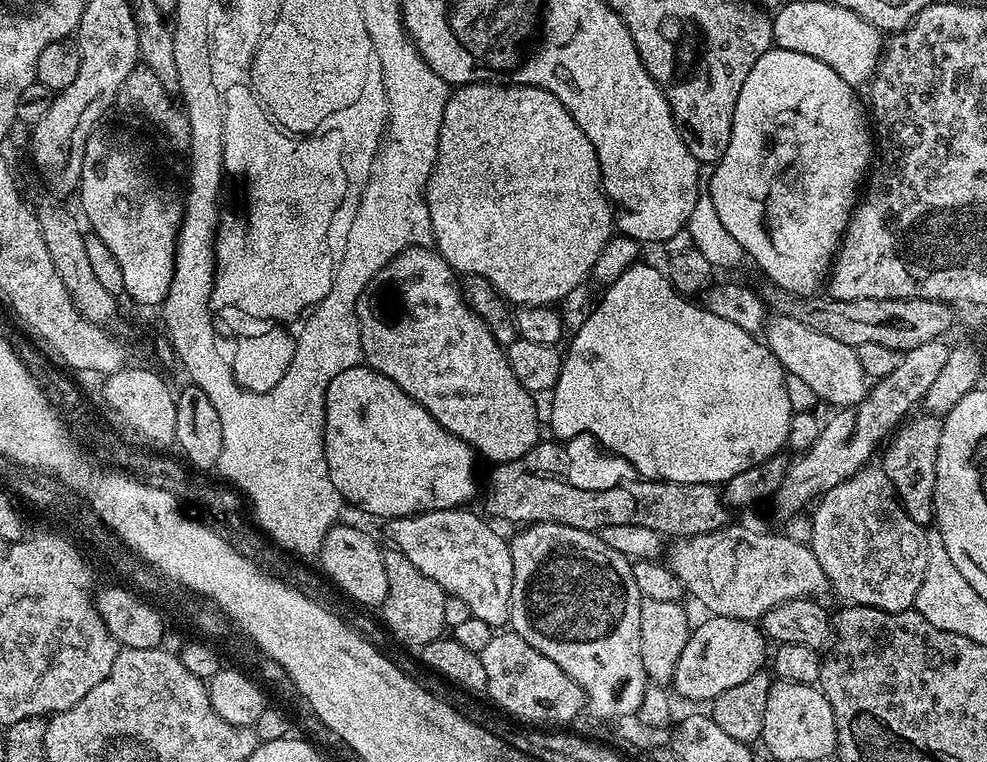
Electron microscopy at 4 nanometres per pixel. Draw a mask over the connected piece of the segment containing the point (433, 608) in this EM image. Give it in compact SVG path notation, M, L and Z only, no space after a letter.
M394 546L384 552L384 565L386 566L386 586L388 596L384 599L382 611L384 611L383 627L400 644L408 648L419 650L425 648L430 642L441 639L445 635L446 617L445 607L447 595L434 582L434 578L426 578L410 558L406 558Z

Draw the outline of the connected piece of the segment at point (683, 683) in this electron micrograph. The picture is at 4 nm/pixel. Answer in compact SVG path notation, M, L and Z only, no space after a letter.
M714 615L704 619L708 620L689 631L686 650L682 650L682 658L678 658L671 687L676 688L675 695L682 699L713 702L726 690L741 685L755 672L761 671L770 648L767 648L769 645L763 631L751 620Z

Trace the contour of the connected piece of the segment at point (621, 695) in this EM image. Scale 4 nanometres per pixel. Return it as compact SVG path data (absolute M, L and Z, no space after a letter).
M529 524L521 527L516 537L510 540L510 558L514 562L514 586L512 587L512 601L510 602L510 628L516 632L538 654L546 654L550 662L558 662L574 682L578 682L580 689L584 691L587 711L593 712L600 720L614 720L620 722L624 717L635 717L639 713L644 695L650 690L650 681L646 670L642 666L642 630L640 629L640 606L642 597L638 582L634 582L632 573L632 560L623 556L617 550L606 546L606 542L600 540L599 535L586 530L578 530L574 526L562 526L561 524Z

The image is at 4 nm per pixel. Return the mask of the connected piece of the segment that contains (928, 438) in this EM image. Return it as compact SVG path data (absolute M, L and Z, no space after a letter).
M924 414L921 417L921 420L909 419L887 441L882 452L882 457L884 456L882 469L893 483L896 499L900 501L906 514L914 522L928 526L934 520L932 503L936 497L936 459L938 458L941 421L931 414Z

